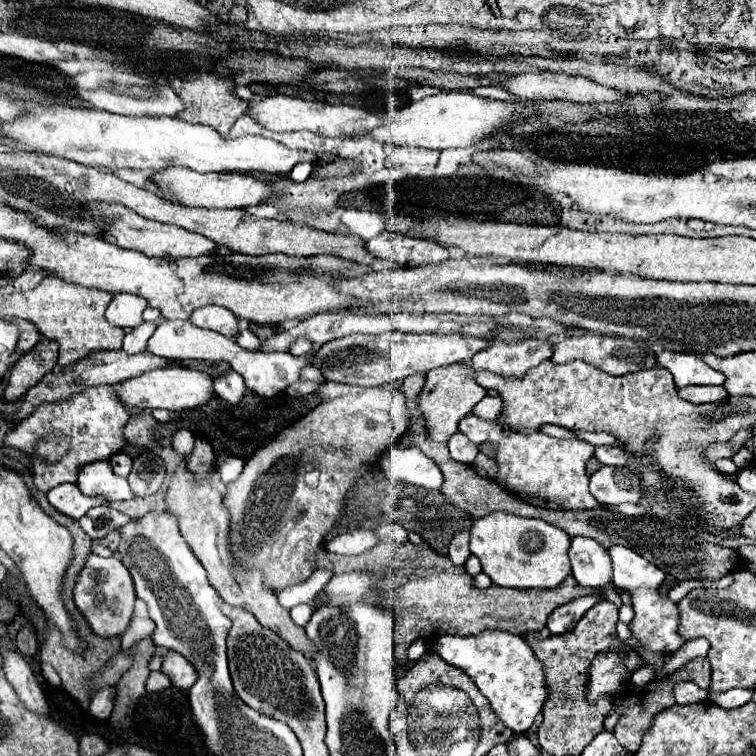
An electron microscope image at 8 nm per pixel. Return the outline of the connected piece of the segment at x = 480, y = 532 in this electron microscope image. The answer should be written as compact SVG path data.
M490 513L474 519L470 527L470 551L482 563L482 571L494 585L514 589L556 589L570 575L570 537L562 529L542 521L510 513Z

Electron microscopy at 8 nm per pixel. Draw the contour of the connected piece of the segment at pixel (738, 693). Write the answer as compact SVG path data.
M730 689L712 697L712 701L716 701L720 707L726 707L726 709L742 707L750 699L752 699L752 689Z

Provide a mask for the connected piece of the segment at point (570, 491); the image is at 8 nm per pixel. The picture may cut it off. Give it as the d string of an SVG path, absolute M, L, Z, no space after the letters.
M542 433L530 435L512 435L508 437L508 449L500 451L500 467L498 479L508 485L522 501L546 507L546 509L594 509L600 503L588 491L588 475L586 463L594 455L594 445L570 437L570 439L556 439Z

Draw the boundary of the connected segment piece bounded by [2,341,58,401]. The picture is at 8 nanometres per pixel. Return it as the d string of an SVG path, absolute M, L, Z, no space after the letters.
M42 341L38 343L30 353L22 355L8 377L8 387L4 391L4 401L18 401L26 395L30 387L40 381L46 373L50 373L56 367L58 361L58 345L54 341Z

